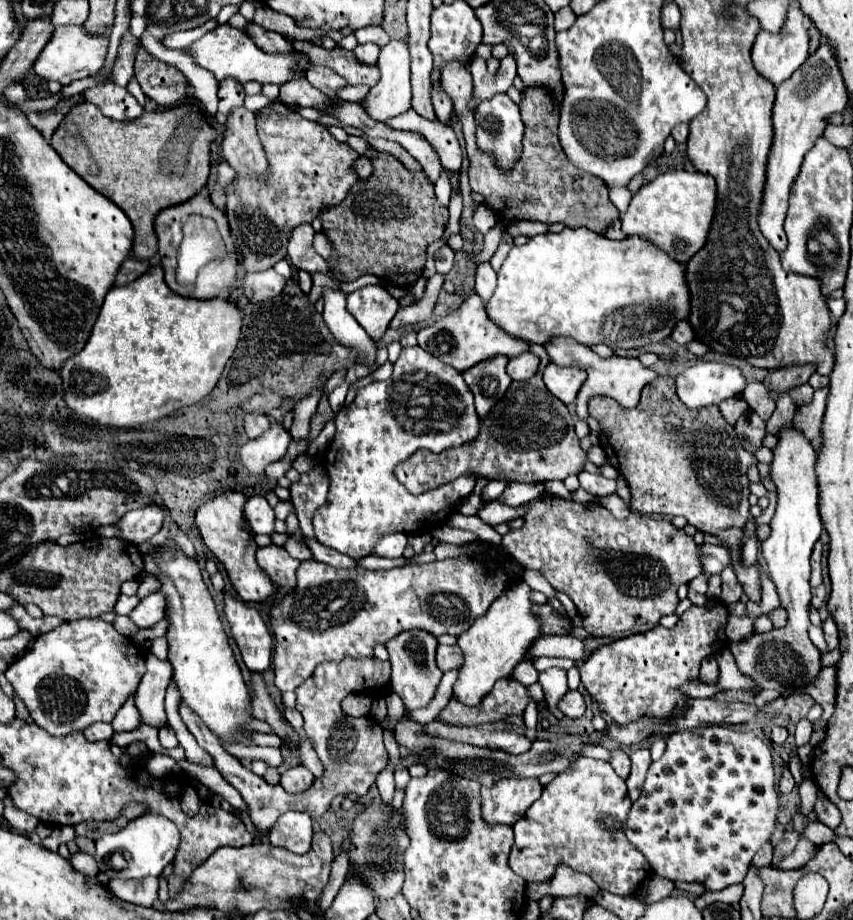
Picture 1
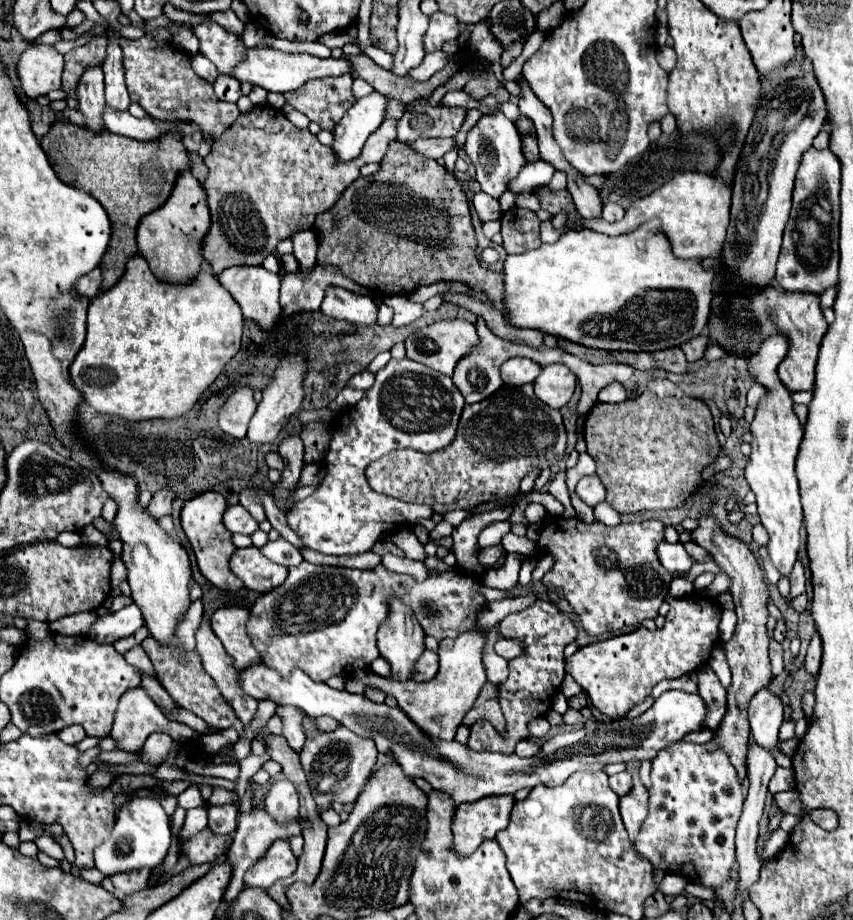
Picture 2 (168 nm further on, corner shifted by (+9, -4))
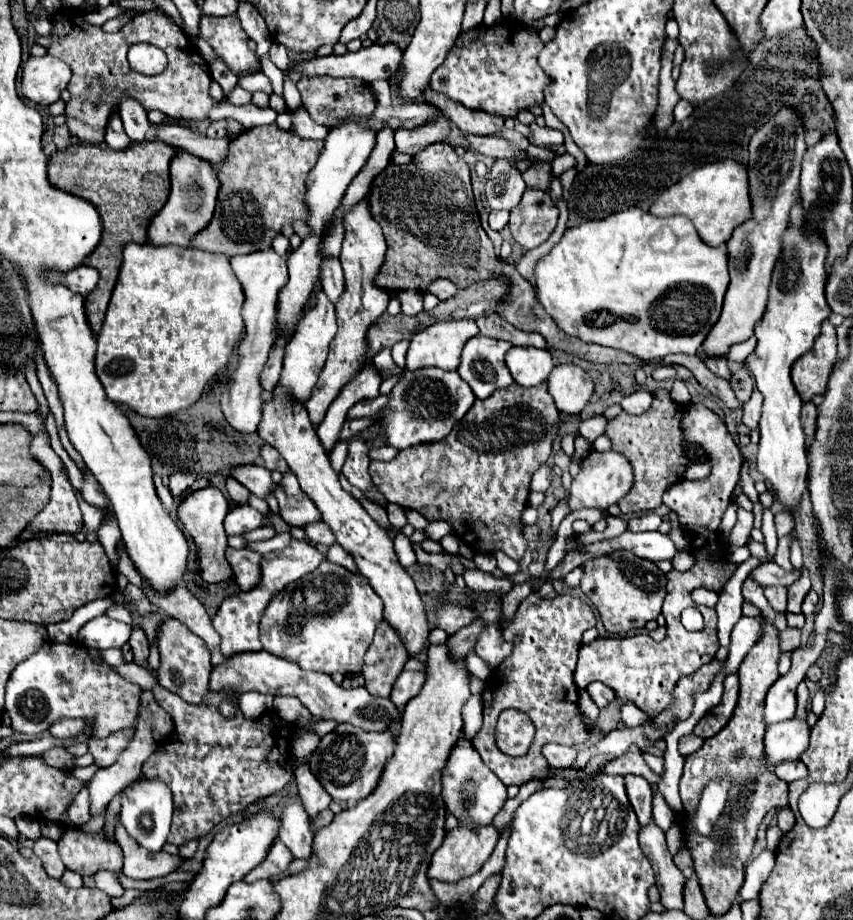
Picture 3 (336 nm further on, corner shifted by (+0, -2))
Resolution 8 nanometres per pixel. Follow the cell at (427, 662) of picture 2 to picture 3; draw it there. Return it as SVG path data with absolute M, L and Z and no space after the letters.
M402 670L396 684L392 686L390 700L402 708L410 698L414 698L420 692L426 680L426 673L412 672L412 670Z

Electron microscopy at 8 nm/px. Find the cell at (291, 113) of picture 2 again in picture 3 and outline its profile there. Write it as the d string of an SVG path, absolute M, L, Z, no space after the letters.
M287 75L284 77L283 98L290 111L298 109L302 104L296 84L293 83Z

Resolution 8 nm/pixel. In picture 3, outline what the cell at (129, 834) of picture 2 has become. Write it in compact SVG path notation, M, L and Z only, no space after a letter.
M140 778L136 782L132 782L122 796L122 812L120 812L120 820L122 826L128 830L128 834L146 850L150 852L160 852L162 846L166 844L166 836L170 832L170 824L172 824L172 792L166 786L166 782L162 780L148 780L148 778Z

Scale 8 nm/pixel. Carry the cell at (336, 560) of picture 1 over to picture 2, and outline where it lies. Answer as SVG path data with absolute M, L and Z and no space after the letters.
M259 490L259 492L263 492L263 508L265 508L265 514L267 514L267 520L271 522L271 526L289 542L289 544L293 544L295 548L305 548L305 544L303 544L303 540L295 534L295 532L291 532L291 528L287 526L287 520L285 520L285 512L283 510L279 510L277 506L275 506L275 500L273 500L273 496L269 494L269 492L265 492L265 490Z

